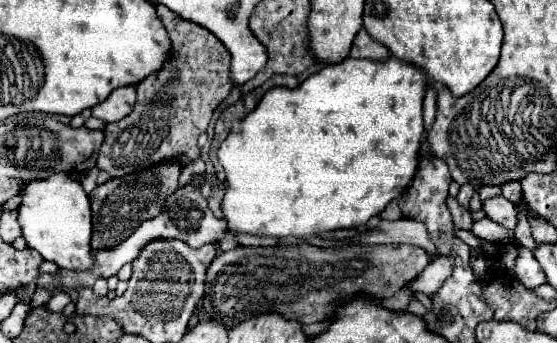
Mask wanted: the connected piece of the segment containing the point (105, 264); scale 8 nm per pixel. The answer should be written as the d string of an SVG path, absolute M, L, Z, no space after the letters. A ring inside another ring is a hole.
M189 184L185 188L179 188L177 192L173 192L173 196L169 196L163 204L163 210L159 212L157 218L151 218L151 220L145 220L127 240L123 240L121 244L117 244L115 248L107 248L107 250L97 250L95 256L97 256L97 264L89 270L89 272L57 272L57 274L41 274L39 276L39 286L45 286L45 288L51 288L51 290L57 290L53 280L55 278L61 278L61 282L69 288L69 290L75 290L79 284L87 284L87 286L93 286L95 280L99 278L109 278L113 274L117 274L121 270L123 264L129 264L133 262L139 252L153 240L181 240L185 244L189 244L191 248L201 248L203 244L215 244L219 242L225 234L229 232L229 226L223 218L215 218L213 212L209 210L207 206L207 200L201 196L199 190L195 188L189 188Z

